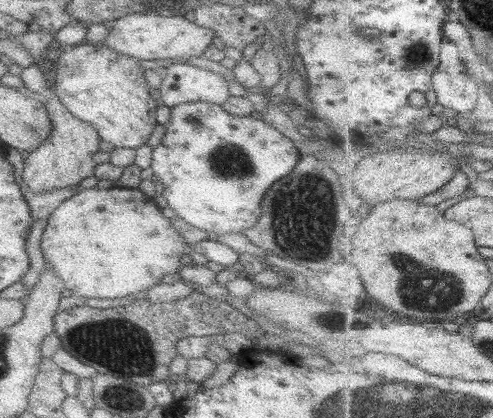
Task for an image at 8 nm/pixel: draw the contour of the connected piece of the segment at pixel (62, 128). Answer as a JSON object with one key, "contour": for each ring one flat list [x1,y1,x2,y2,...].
{"contour":[[40,63,31,64,31,66,20,69,17,76,23,81,23,84,37,98,40,98,44,104,45,111,51,121,51,132,47,140,27,154,24,159,21,177,25,185,33,193,45,193,52,189,61,189,62,187,77,186,94,172,95,162,91,160,92,155,98,151,100,138,95,132,95,128,87,122,73,118,45,78,40,69]]}

